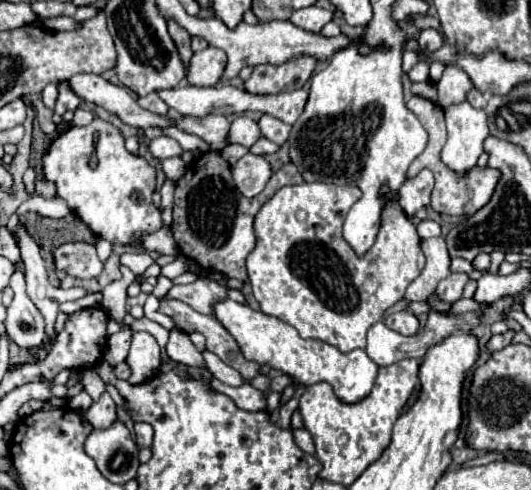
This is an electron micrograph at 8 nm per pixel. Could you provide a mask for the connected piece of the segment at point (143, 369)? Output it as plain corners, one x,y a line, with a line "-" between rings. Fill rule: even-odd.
135,333
131,341
131,349
127,355
127,365
131,369
129,383
139,385
141,381
147,381
153,371
161,367
161,349
153,335
149,333

